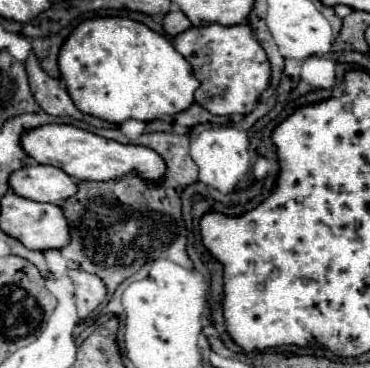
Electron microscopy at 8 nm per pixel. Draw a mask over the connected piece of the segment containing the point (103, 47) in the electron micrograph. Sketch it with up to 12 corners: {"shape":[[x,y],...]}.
{"shape":[[120,16],[58,52],[76,108],[114,124],[174,116],[200,82],[168,38]]}

